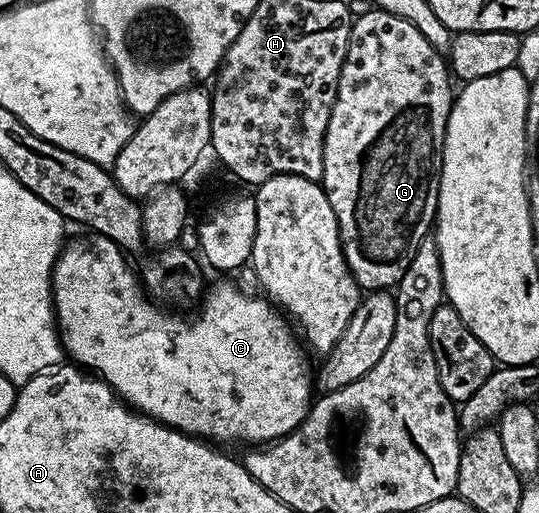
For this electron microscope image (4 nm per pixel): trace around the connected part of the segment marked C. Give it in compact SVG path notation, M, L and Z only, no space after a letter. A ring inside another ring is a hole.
M90 232L85 236L87 238L78 238L75 242L70 240L63 245L62 252L58 255L54 265L55 274L52 276L52 284L54 285L54 317L58 332L62 335L62 348L69 357L71 354L75 358L71 359L79 367L89 368L91 371L97 372L102 381L109 384L118 397L127 406L137 410L138 413L155 418L156 421L162 422L165 426L170 426L174 430L182 430L185 434L193 434L194 437L203 440L213 440L218 444L224 444L222 442L269 444L283 438L285 434L292 433L296 427L302 424L306 419L306 413L310 411L312 405L312 397L310 398L310 392L312 393L312 368L310 370L309 364L306 363L307 351L304 349L295 327L288 321L287 315L279 310L273 302L262 296L249 298L240 287L233 286L230 282L218 282L211 290L209 287L205 291L204 297L201 299L201 302L203 301L202 311L195 318L181 318L178 315L181 313L167 312L159 303L148 297L139 275L135 271L134 274L130 271L130 266L126 263L128 258L122 247L116 245L111 238L106 238L102 234ZM74 270L82 270L82 278L78 278L78 274Z

